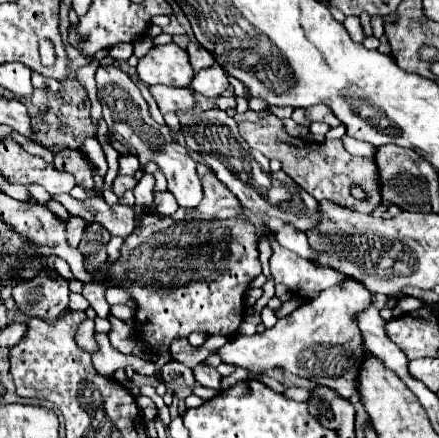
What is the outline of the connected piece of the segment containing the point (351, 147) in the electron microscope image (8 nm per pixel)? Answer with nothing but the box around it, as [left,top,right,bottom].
[342,135,376,157]

